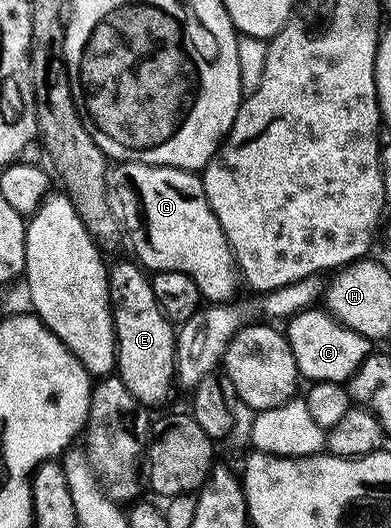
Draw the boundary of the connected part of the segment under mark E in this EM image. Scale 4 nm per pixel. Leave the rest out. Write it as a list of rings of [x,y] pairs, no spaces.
[[[135,260],[120,261],[115,266],[114,264],[108,271],[108,294],[112,300],[112,318],[114,319],[114,331],[116,332],[116,369],[118,375],[122,379],[122,383],[126,383],[126,387],[130,387],[130,395],[134,395],[134,399],[140,402],[141,406],[149,407],[148,405],[160,405],[172,393],[172,385],[174,389],[174,382],[176,381],[176,334],[177,330],[174,328],[171,321],[164,318],[164,313],[158,307],[158,303],[154,299],[154,291],[152,290],[151,280],[146,276],[145,270],[141,268]]]

